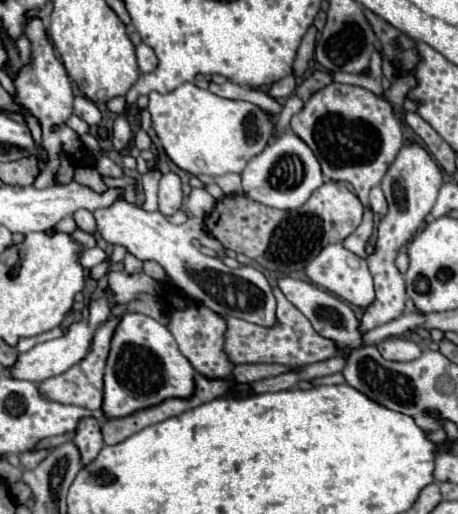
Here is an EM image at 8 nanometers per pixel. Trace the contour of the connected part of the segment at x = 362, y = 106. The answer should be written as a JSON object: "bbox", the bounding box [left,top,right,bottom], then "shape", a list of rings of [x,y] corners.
{"bbox":[290,83,404,257],"shape":[[[330,83],[304,103],[302,111],[292,117],[290,129],[314,151],[326,179],[346,181],[356,189],[356,195],[364,205],[364,217],[360,227],[344,239],[344,247],[360,257],[366,257],[366,241],[374,229],[374,213],[368,207],[368,191],[374,185],[380,185],[384,173],[404,143],[392,105],[368,89]]]}

